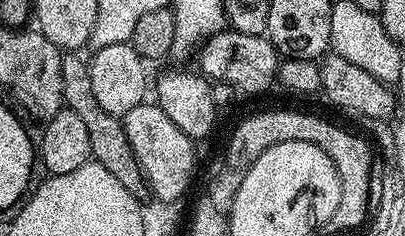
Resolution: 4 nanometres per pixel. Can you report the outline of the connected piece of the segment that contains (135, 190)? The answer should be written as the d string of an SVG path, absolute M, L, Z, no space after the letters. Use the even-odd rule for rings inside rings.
M74 50L67 51L60 62L60 78L64 81L63 105L72 110L84 122L88 129L88 146L93 163L104 166L134 196L142 198L147 195L148 185L142 168L138 165L136 154L132 154L132 146L128 142L128 134L124 134L124 126L119 117L108 114L100 102L96 102L96 94L92 91L92 78L90 65L85 59L81 60L79 53Z

